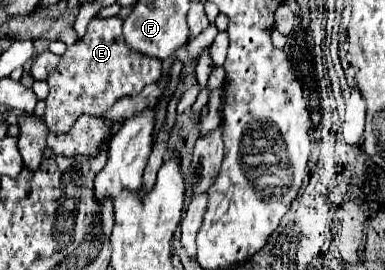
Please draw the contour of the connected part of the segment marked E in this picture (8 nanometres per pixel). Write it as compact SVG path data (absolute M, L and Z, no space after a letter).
M93 18L83 40L75 42L61 56L59 66L49 74L49 96L45 108L45 124L51 132L67 132L81 114L103 116L115 100L139 94L147 84L161 76L161 60L133 52L121 34L121 18Z

